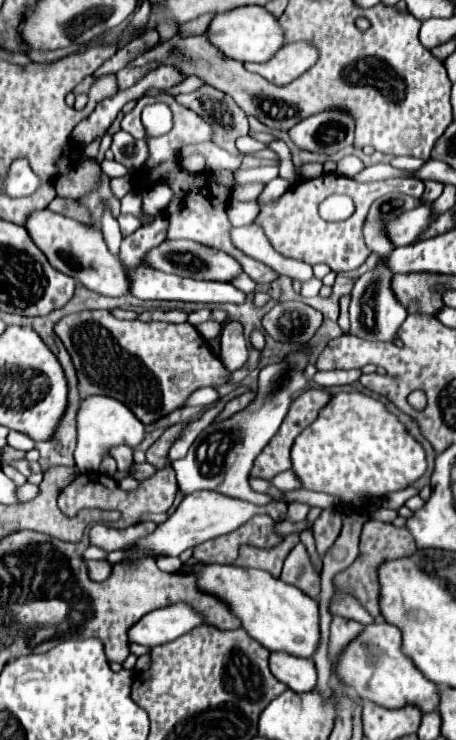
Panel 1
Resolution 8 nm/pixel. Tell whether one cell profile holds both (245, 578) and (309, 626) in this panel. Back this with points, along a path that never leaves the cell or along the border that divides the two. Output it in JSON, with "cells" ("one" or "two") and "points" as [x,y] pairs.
{"cells":"one","points":[[274,601]]}

